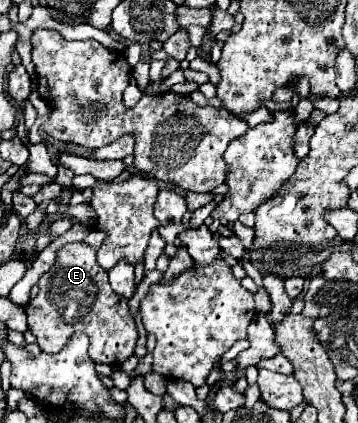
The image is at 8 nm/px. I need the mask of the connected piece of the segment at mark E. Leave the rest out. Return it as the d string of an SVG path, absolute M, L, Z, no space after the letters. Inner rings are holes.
M73 242L59 248L55 264L39 278L39 294L29 300L25 312L29 318L29 330L37 336L42 352L60 352L71 334L79 330L89 336L89 354L97 364L119 366L133 354L139 334L127 300L111 290L107 272L97 264L95 254L97 250L85 242Z

